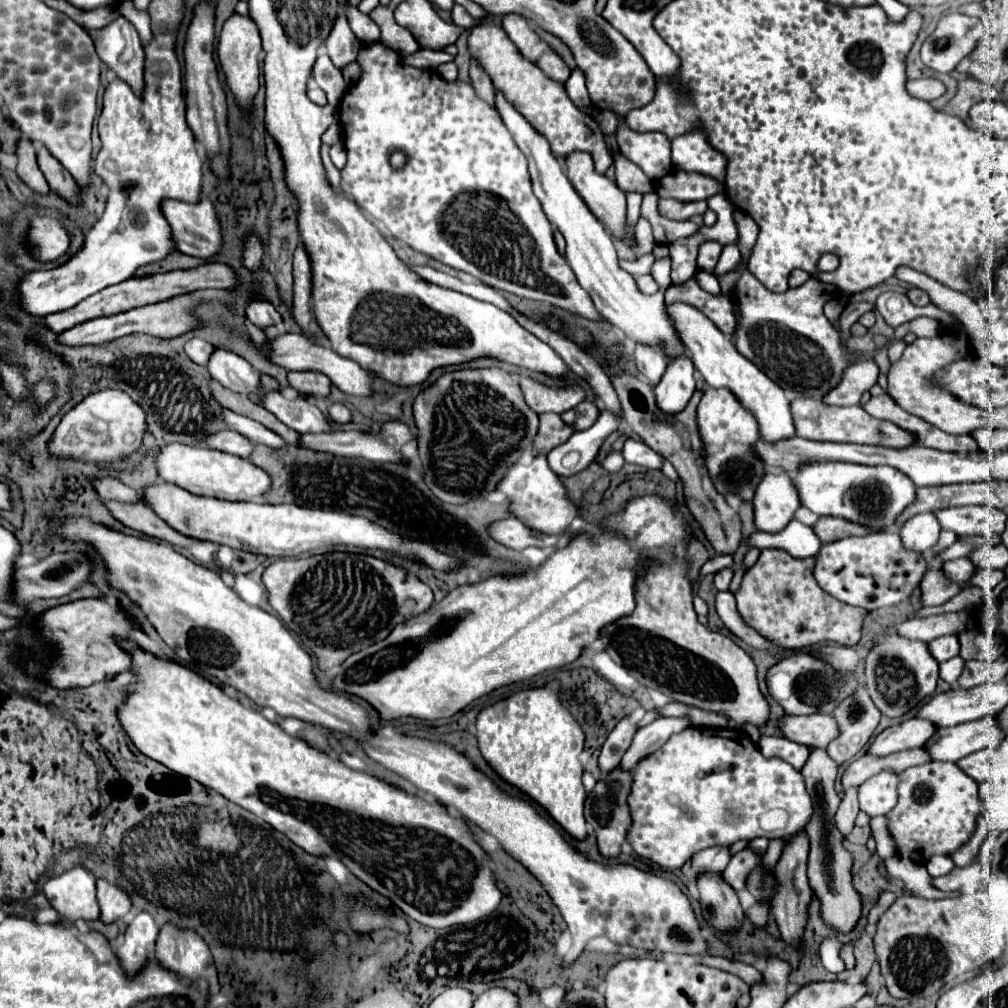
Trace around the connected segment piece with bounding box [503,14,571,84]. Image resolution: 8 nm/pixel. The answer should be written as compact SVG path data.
M517 14L505 16L503 18L503 30L507 32L507 36L511 38L511 42L519 48L519 52L535 62L535 66L539 66L539 70L543 70L543 74L547 74L547 78L565 84L571 70L567 68L567 64L529 28L529 22Z

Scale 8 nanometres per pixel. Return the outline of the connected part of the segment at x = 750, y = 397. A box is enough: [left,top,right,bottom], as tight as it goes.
[667,302,795,442]

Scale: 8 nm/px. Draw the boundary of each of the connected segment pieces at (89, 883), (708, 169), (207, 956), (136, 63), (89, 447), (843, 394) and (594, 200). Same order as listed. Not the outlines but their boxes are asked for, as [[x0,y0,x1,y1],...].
[[43,866,99,924],[673,132,725,184],[155,924,219,996],[89,16,145,94],[49,390,147,464],[823,360,879,406],[565,152,625,240]]

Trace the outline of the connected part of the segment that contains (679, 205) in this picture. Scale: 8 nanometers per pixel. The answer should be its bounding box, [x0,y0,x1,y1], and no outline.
[659,200,707,220]

